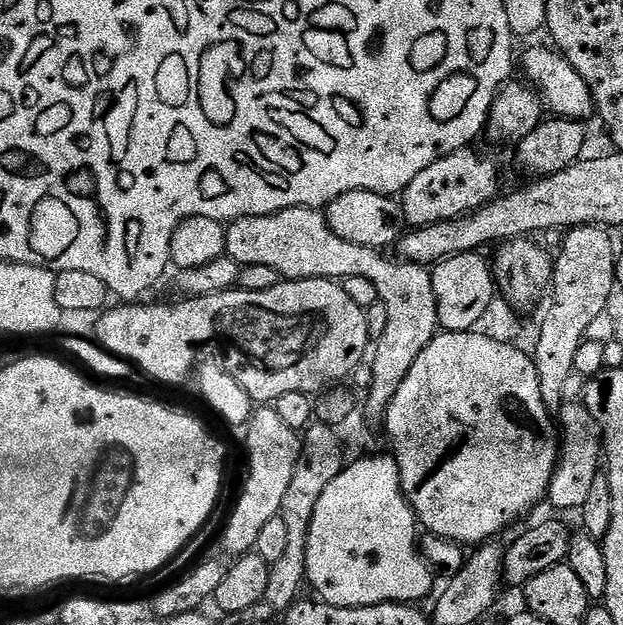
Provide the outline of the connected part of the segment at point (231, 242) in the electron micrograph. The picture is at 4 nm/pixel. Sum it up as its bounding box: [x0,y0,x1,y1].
[226,207,439,420]

